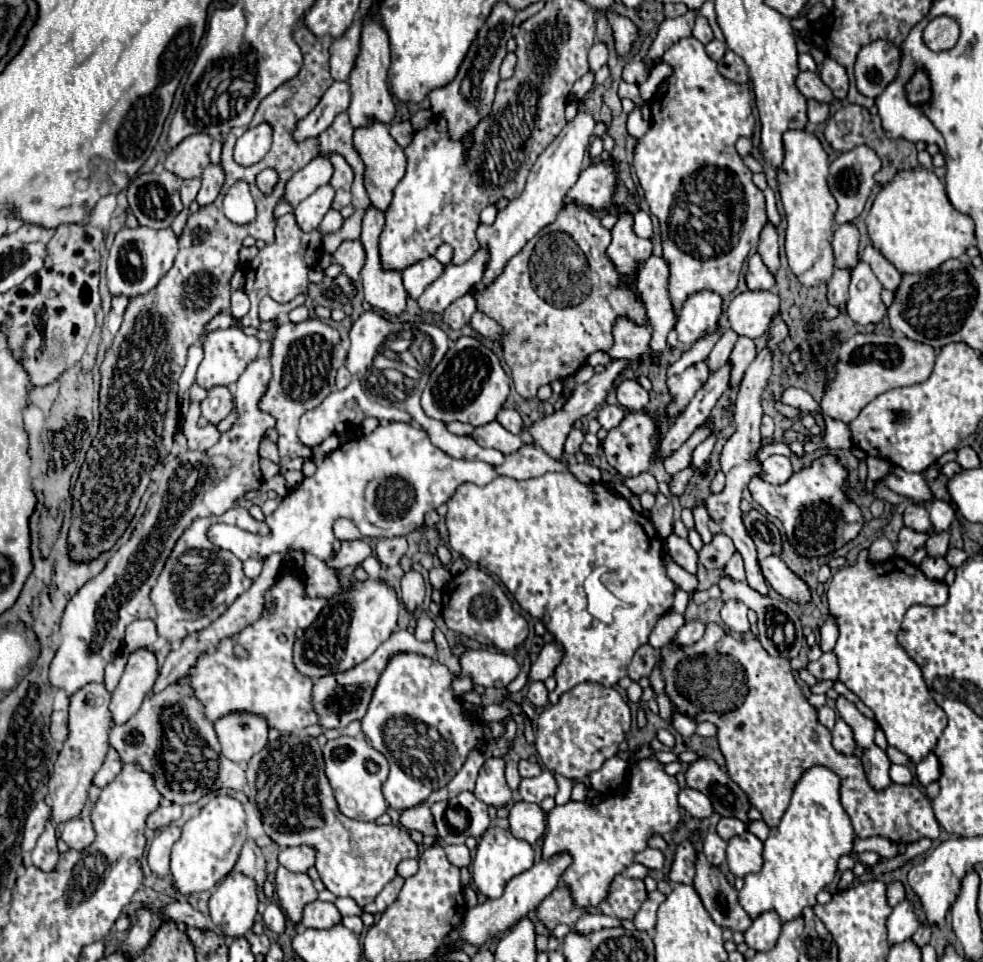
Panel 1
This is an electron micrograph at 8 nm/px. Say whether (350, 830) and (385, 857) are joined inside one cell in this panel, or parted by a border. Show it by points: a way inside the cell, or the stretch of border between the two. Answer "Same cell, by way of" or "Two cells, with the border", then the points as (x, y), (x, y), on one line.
Same cell, by way of (364, 851)

